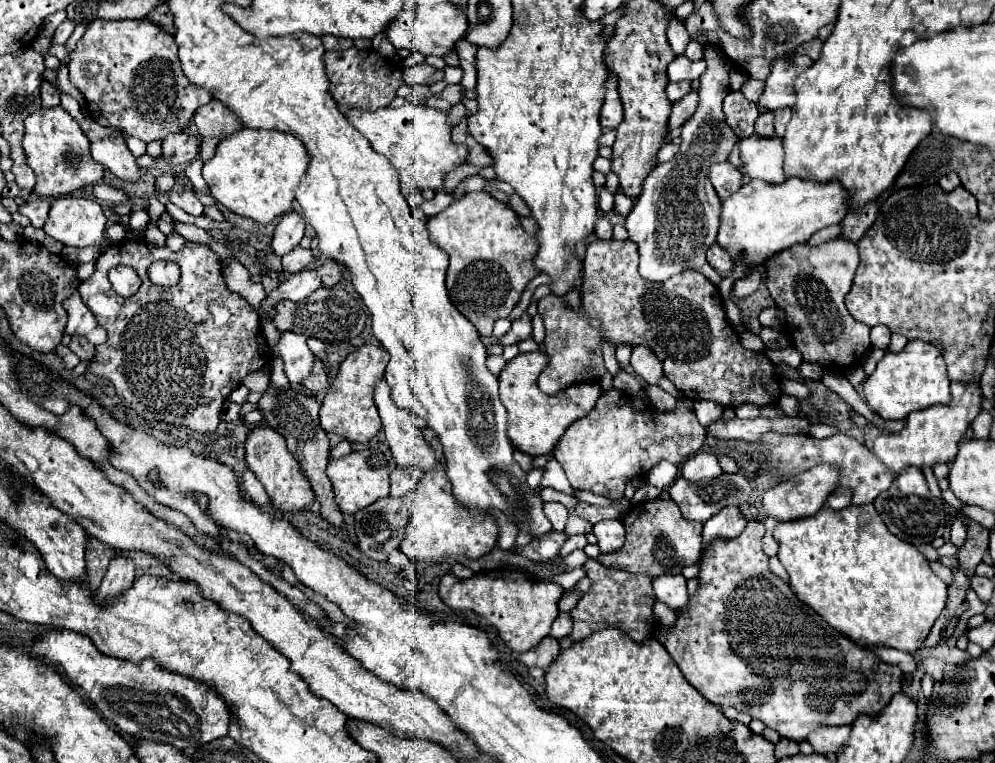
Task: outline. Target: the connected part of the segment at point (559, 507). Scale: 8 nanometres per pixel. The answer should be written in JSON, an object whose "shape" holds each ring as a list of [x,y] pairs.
{"shape":[[[544,503],[544,513],[550,519],[550,523],[554,525],[556,531],[564,531],[566,519],[568,519],[568,511],[562,503]]]}

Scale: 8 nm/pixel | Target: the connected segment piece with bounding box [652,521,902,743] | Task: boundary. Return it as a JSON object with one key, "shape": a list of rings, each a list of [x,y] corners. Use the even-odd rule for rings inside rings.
{"shape":[[[748,521],[738,537],[714,539],[700,557],[698,591],[690,595],[690,603],[682,613],[676,613],[678,619],[672,627],[656,627],[654,639],[666,647],[684,677],[710,703],[720,709],[734,707],[744,711],[798,743],[820,725],[850,725],[858,715],[876,715],[890,703],[896,691],[902,691],[902,671],[880,661],[872,651],[854,645],[802,603],[790,585],[770,571],[768,557],[762,553],[762,537],[764,525]],[[862,665],[870,669],[862,671]]]}

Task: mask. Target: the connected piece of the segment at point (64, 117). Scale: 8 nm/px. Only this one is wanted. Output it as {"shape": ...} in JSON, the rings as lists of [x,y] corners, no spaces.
{"shape":[[[62,107],[38,109],[24,121],[24,139],[22,139],[26,163],[36,173],[34,193],[42,199],[62,197],[72,191],[78,191],[86,185],[100,183],[104,177],[104,167],[90,157],[88,137],[82,133],[76,119],[66,113]]]}

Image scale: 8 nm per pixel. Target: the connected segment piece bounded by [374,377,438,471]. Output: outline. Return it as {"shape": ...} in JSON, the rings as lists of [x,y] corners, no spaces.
{"shape":[[[380,377],[376,381],[376,389],[374,389],[374,403],[378,407],[378,413],[382,417],[382,427],[384,427],[384,433],[386,433],[386,441],[390,445],[390,451],[394,455],[394,461],[408,469],[408,467],[420,467],[422,471],[428,471],[432,469],[438,461],[434,457],[434,451],[430,449],[430,445],[424,441],[424,435],[422,431],[416,427],[414,423],[414,413],[410,409],[402,409],[398,407],[392,397],[390,397],[390,389],[388,389],[388,383],[384,377]]]}

